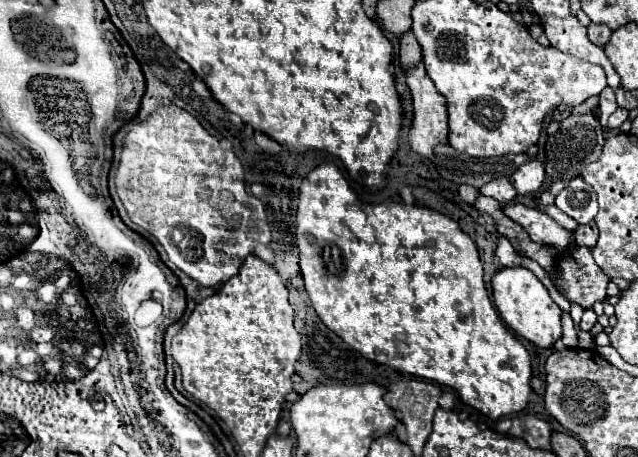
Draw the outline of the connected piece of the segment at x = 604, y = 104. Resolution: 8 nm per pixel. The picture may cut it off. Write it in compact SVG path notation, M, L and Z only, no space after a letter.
M607 87L601 95L599 95L599 121L603 128L607 128L608 118L615 109L617 109L617 101L615 101L615 93L611 87Z

